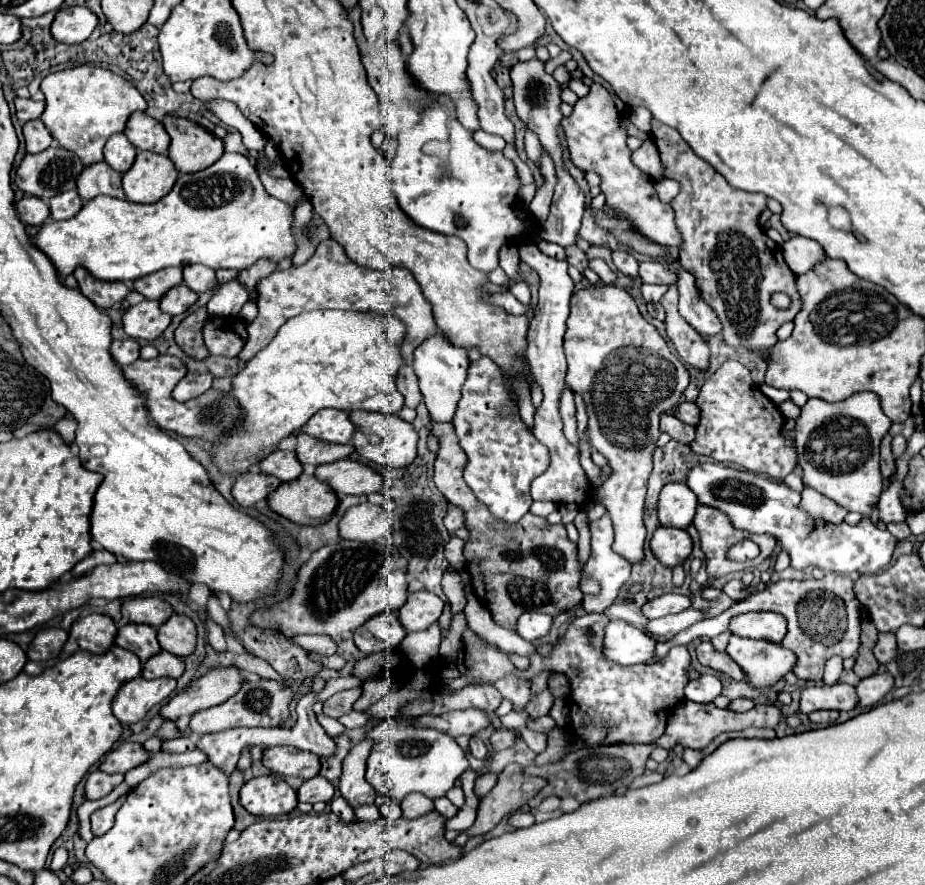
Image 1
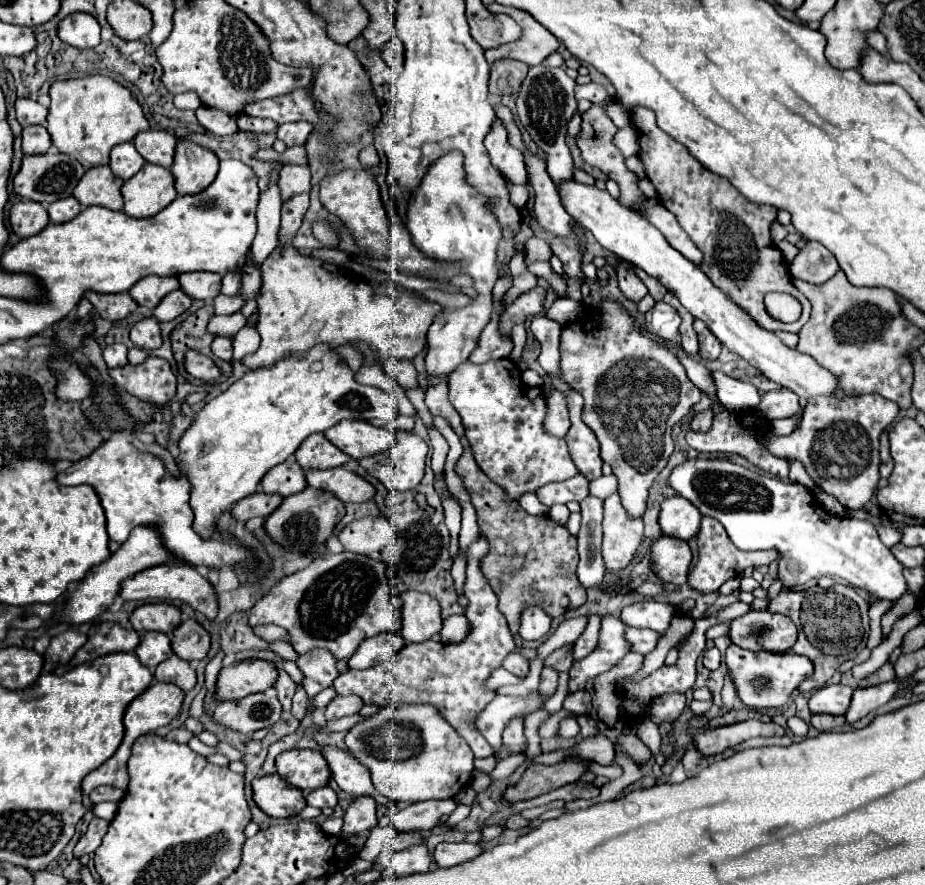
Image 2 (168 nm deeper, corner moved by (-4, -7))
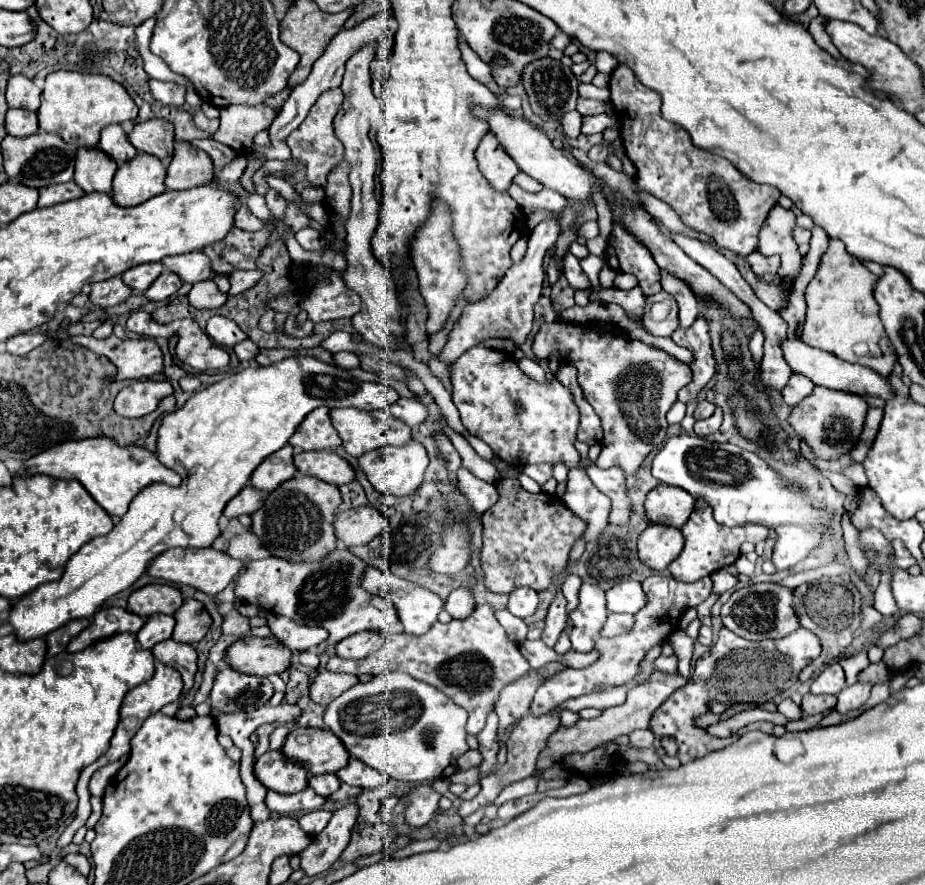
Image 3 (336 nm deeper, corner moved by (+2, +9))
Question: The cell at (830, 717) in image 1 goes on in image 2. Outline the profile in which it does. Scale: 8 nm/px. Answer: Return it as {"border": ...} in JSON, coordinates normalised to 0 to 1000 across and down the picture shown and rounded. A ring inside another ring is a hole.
{"border":[[[881,807],[881,809],[877,809],[877,818],[885,827],[898,827],[898,825],[907,825],[914,818],[914,811],[911,809],[896,809],[896,807]]]}

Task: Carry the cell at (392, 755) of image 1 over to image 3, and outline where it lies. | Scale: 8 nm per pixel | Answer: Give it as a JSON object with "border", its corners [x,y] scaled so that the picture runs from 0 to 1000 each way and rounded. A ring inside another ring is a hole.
{"border":[[[429,759],[405,764],[397,773],[390,773],[390,771],[384,773],[351,800],[349,811],[351,811],[351,818],[373,841],[379,854],[405,868],[418,879],[436,881],[442,886],[449,886],[449,884],[457,886],[457,884],[466,884],[472,879],[481,879],[483,875],[490,875],[494,870],[494,863],[492,863],[494,856],[507,847],[503,838],[505,805],[498,802],[490,791],[485,791],[485,786],[481,786],[477,780]]]}

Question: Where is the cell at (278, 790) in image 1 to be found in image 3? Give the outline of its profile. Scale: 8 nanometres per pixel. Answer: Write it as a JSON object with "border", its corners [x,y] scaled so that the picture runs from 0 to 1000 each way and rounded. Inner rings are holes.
{"border":[[[291,847],[276,861],[278,881],[286,886],[289,893],[299,893],[304,897],[319,897],[332,890],[334,872],[308,856],[304,847]]]}

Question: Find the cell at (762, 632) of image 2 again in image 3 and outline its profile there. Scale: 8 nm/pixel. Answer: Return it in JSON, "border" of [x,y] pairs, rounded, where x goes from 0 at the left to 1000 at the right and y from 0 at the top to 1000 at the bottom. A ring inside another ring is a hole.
{"border":[[[821,658],[805,664],[799,664],[790,671],[790,676],[779,687],[782,707],[795,714],[805,723],[829,723],[829,721],[846,721],[859,714],[866,705],[857,689],[857,664],[838,660],[838,658]]]}

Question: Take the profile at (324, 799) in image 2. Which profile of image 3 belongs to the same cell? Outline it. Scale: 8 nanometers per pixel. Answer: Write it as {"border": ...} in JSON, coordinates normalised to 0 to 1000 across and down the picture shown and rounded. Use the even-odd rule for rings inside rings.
{"border":[[[347,875],[347,877],[336,877],[336,879],[334,879],[334,888],[336,888],[343,897],[356,902],[356,899],[369,888],[369,884],[366,884],[366,879],[364,879],[362,875]]]}

